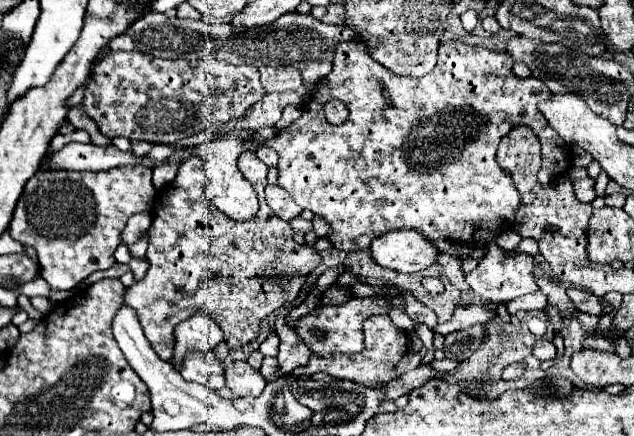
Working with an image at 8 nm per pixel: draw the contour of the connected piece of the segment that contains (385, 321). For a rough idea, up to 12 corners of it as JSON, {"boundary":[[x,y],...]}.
{"boundary":[[387,313],[363,321],[365,349],[313,353],[303,375],[323,371],[365,387],[399,373],[407,331]]}

